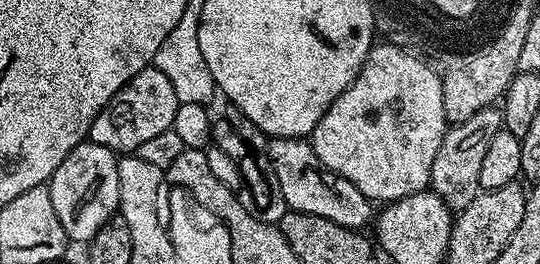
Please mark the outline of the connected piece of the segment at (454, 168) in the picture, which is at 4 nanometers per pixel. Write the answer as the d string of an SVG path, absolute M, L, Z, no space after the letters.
M490 107L471 115L471 119L456 122L446 132L439 152L435 155L435 163L431 163L429 183L432 192L438 193L448 203L450 210L466 209L477 198L477 194L482 192L479 170L486 155L487 146L491 144L493 136L502 132L502 129L500 108Z

